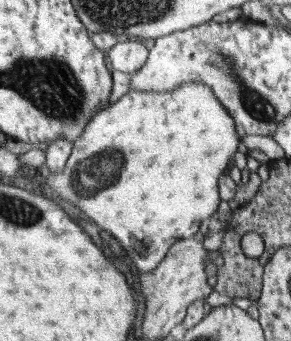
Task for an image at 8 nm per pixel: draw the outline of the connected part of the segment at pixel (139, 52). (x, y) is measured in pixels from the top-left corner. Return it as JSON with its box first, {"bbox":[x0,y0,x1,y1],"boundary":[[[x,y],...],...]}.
{"bbox":[108,38,150,74],"boundary":[[[130,38],[125,42],[117,42],[108,51],[108,62],[114,71],[134,74],[146,64],[150,50],[140,40]]]}

